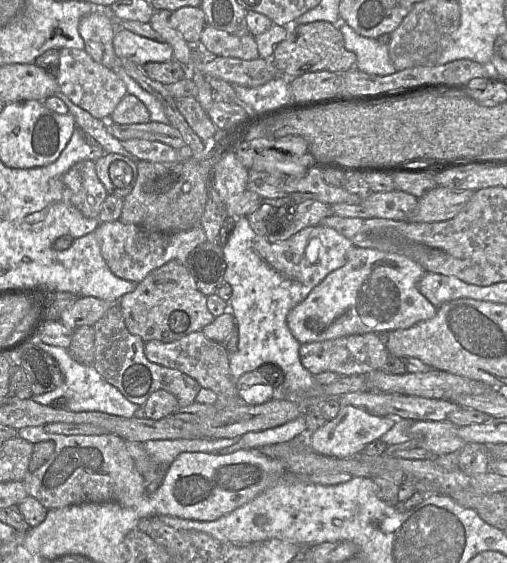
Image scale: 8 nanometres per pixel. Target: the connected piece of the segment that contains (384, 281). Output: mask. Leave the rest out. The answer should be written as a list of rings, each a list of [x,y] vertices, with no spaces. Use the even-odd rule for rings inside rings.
[[[354,246],[348,252],[345,265],[328,274],[301,303],[290,310],[287,325],[301,344],[410,328],[432,319],[437,312],[437,307],[418,290],[418,282],[426,272],[419,263],[404,255]]]

